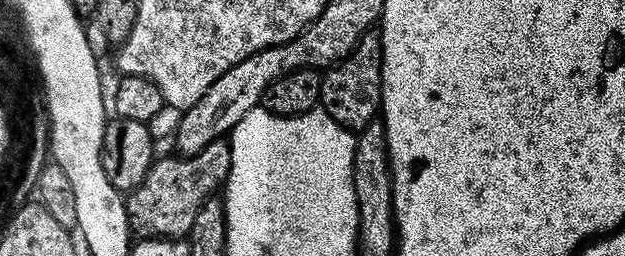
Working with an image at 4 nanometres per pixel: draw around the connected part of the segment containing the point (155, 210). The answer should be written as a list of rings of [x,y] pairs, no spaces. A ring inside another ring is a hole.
[[[217,140],[196,154],[175,157],[157,157],[142,184],[127,195],[128,229],[137,239],[180,240],[191,234],[198,208],[217,193],[222,180],[228,177],[230,145],[227,141]]]

